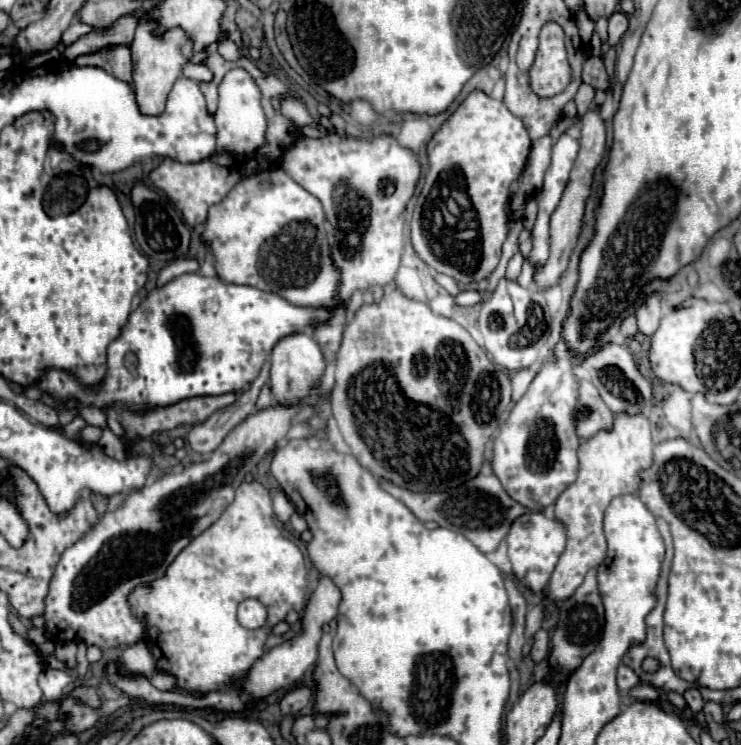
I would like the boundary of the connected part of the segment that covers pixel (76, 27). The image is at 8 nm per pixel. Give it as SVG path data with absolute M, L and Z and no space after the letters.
M74 21L74 23L64 31L62 43L64 43L64 45L72 45L80 35L84 35L84 33L88 33L88 31L90 31L88 25L84 25L84 23L80 23L80 21Z

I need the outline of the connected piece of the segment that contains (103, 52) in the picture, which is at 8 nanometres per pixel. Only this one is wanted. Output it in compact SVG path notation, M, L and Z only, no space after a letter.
M106 45L96 53L76 57L76 65L96 65L104 67L108 73L116 75L118 79L132 81L132 55L128 45Z

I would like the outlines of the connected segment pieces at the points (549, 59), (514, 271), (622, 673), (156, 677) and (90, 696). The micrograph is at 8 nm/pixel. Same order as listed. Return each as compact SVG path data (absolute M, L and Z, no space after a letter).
M554 21L540 31L536 61L530 69L530 87L538 97L558 95L570 83L570 65L566 65L564 29Z
M516 253L510 261L508 261L508 269L506 269L506 277L508 279L516 279L518 275L520 275L520 271L522 271L522 263L524 263L524 257L522 257L522 253Z
M619 665L617 670L617 685L622 693L628 693L628 691L632 691L634 687L640 685L640 679L638 679L638 675L636 675L630 667Z
M156 671L156 673L152 675L152 685L154 685L156 689L170 691L170 689L176 689L176 679L172 679L172 675L168 675L168 673Z
M78 685L70 691L70 697L88 705L88 707L100 707L102 705L102 699L98 695L98 689L92 687L92 685Z

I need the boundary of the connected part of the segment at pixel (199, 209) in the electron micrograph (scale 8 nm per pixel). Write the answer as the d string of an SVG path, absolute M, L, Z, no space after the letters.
M216 153L204 161L188 163L188 165L176 163L172 159L164 159L160 163L160 167L150 171L148 179L154 187L162 189L170 197L170 201L182 211L184 221L188 225L202 225L202 223L206 223L210 205L220 203L224 199L224 195L230 191L230 181L228 181L230 165L228 163L230 163L228 155L216 155Z

